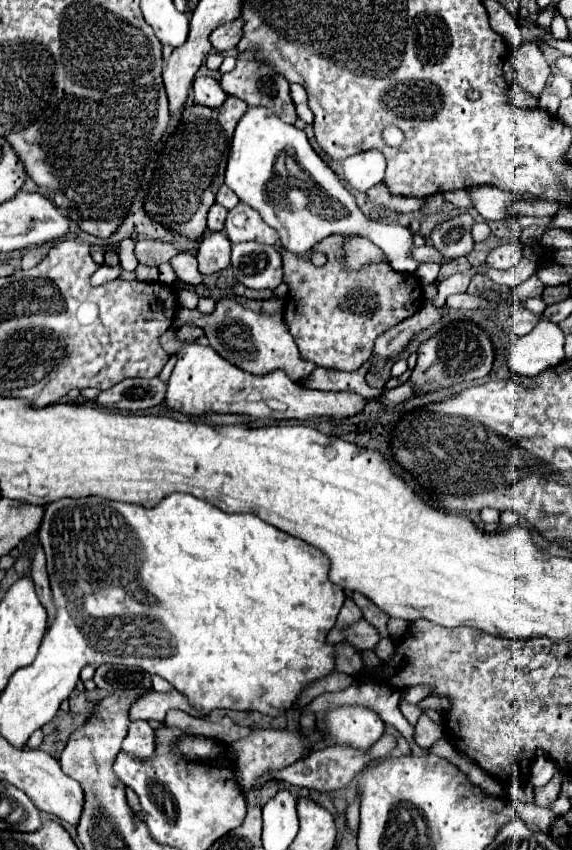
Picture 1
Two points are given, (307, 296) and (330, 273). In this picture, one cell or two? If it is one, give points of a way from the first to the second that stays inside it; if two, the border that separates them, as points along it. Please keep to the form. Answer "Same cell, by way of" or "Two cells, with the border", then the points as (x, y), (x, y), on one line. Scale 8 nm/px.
Same cell, by way of (315, 295)

